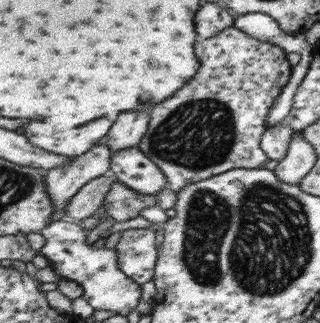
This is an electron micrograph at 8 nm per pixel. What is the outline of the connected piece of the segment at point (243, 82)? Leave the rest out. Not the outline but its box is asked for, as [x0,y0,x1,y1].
[138,26,291,194]

